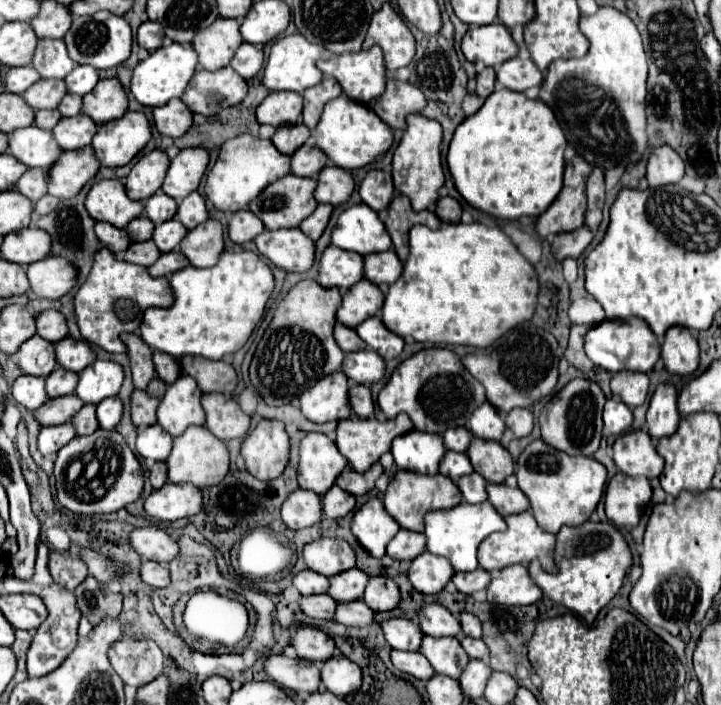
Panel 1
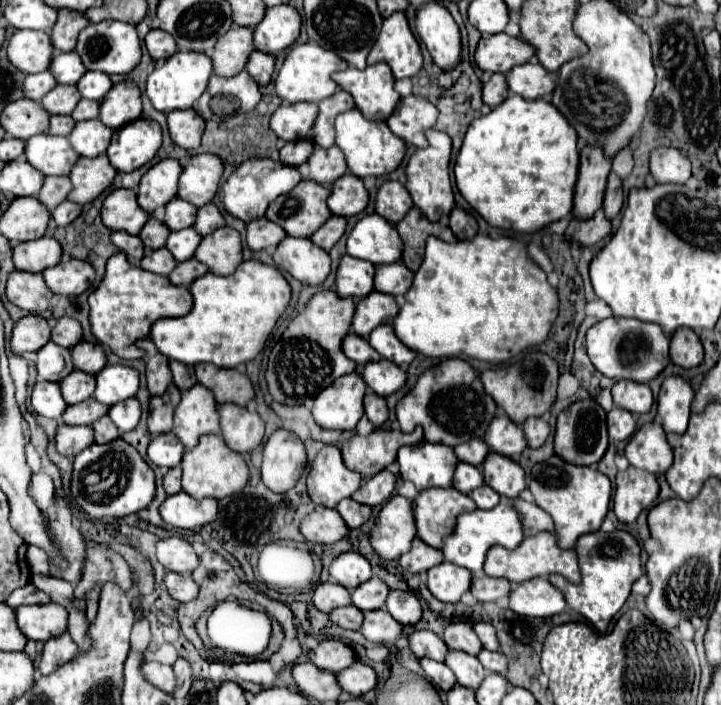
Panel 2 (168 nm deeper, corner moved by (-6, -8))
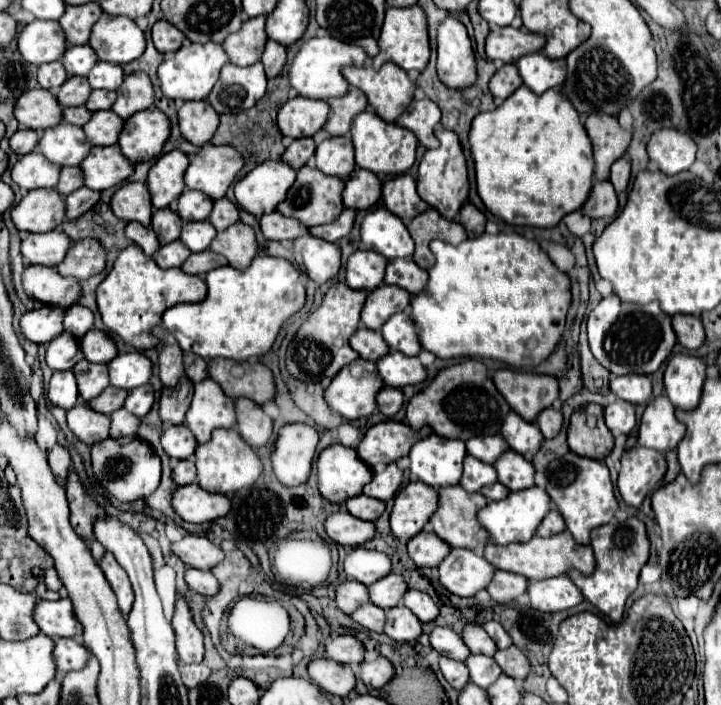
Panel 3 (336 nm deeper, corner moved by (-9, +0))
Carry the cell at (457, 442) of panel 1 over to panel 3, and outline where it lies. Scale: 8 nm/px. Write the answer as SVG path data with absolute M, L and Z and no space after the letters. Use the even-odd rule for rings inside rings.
M485 435L485 437L471 437L467 441L467 453L485 461L495 463L495 459L507 451L507 441L501 439L501 435Z

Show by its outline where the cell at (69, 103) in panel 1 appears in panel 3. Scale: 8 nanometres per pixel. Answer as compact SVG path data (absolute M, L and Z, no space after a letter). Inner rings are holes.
M91 91L85 107L89 111L101 111L101 109L109 109L113 101L115 101L115 91Z

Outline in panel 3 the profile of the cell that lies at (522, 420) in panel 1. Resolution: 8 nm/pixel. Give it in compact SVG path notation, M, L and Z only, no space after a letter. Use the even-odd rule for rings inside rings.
M547 407L545 411L541 411L537 415L535 423L539 425L539 429L541 429L545 439L553 439L559 433L561 425L563 425L563 415L561 415L561 411L557 411L553 407Z

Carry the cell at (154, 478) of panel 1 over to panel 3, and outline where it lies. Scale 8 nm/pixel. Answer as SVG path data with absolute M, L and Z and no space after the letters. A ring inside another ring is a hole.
M183 459L183 461L177 461L173 473L171 473L173 481L177 485L189 485L189 483L195 483L195 463L193 459Z

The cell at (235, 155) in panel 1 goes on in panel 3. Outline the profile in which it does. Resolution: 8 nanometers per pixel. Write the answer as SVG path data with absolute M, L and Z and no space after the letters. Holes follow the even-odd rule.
M267 159L235 183L235 199L239 207L243 207L247 213L261 217L263 213L271 213L277 207L277 203L285 199L285 193L293 185L293 181L295 181L295 169L291 165L287 165L285 161Z

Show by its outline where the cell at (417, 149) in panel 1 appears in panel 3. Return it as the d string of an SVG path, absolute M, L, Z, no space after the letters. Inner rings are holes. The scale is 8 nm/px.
M441 127L435 133L439 139L439 147L427 149L419 163L417 193L429 207L435 207L439 211L439 215L443 215L445 219L455 219L461 209L461 203L467 199L467 193L469 193L467 163L465 163L461 145L459 145L459 137L453 131L447 131Z

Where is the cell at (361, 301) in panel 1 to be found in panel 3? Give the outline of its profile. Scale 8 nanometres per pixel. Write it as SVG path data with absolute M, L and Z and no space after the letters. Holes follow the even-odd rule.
M381 283L375 291L369 293L365 307L361 311L361 323L367 329L379 331L393 313L407 309L409 301L411 301L411 295L401 287L391 287Z

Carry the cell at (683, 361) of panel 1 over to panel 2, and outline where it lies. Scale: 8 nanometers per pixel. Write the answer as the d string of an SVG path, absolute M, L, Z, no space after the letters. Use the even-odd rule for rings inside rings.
M688 327L676 331L676 335L670 337L670 359L684 369L700 365L704 359L704 349L698 335L688 331Z

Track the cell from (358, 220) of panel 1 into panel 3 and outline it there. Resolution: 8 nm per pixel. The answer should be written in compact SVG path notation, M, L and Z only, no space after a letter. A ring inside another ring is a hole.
M377 207L361 223L361 249L381 253L387 259L411 257L413 239L397 215L385 207Z

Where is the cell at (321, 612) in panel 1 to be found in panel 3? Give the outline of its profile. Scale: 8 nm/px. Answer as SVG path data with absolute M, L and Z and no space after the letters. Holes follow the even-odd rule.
M373 603L361 605L357 611L351 613L351 619L357 621L359 625L367 627L369 631L383 633L383 623L385 623L385 611Z

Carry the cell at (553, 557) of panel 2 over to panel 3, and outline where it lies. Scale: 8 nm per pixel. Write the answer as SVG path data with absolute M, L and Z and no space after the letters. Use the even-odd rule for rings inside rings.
M561 531L551 537L539 537L533 535L531 541L527 543L513 543L513 545L497 545L489 543L485 545L485 559L495 567L511 573L519 573L527 579L547 579L547 577L557 577L563 575L567 569L577 569L583 575L591 575L595 569L595 559L593 559L593 549L589 545L579 545L571 539L569 531Z

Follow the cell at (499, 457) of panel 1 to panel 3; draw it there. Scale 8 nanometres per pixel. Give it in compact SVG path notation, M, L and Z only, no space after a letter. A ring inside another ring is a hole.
M505 451L499 455L499 459L493 463L499 483L503 483L509 491L521 491L527 487L533 487L533 465L515 451Z

